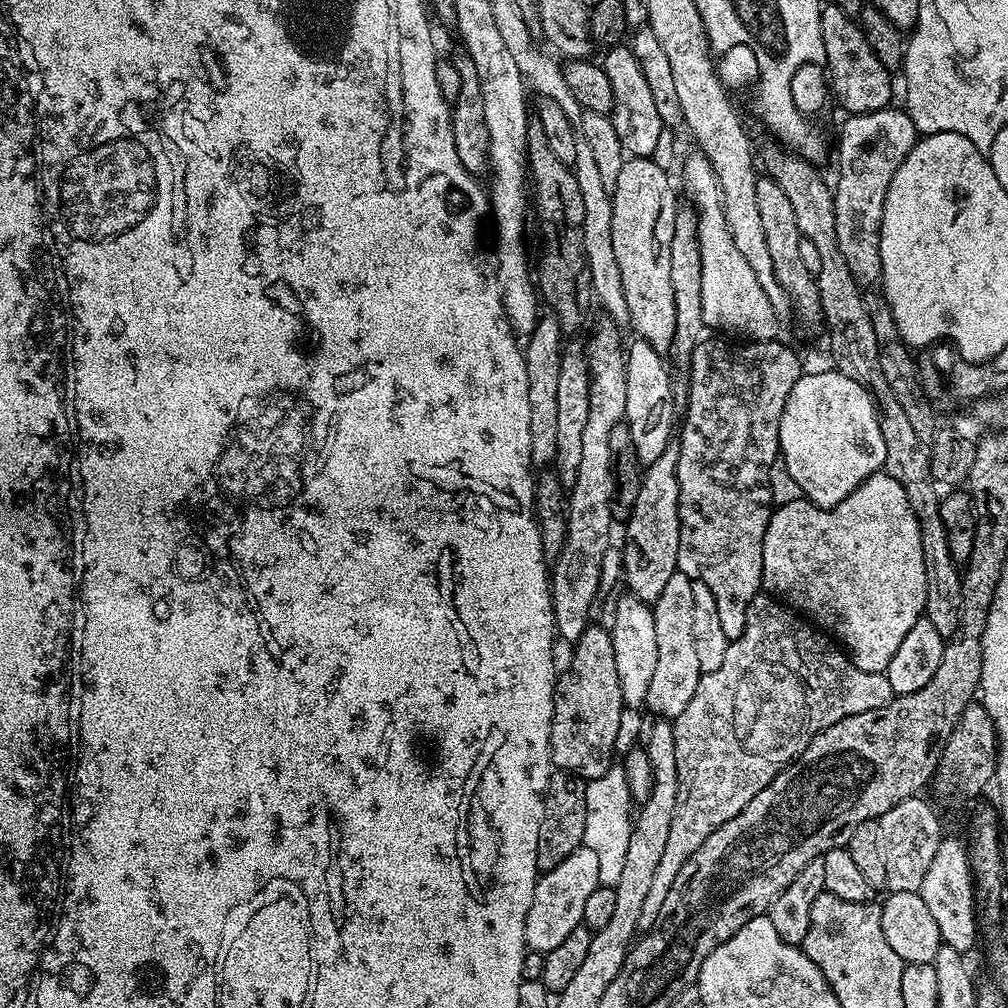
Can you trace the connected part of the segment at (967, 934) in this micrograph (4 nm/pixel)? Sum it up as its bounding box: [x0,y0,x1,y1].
[919,839,978,954]

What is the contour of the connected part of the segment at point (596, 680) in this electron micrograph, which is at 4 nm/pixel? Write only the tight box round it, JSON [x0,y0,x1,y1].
[550,622,626,782]

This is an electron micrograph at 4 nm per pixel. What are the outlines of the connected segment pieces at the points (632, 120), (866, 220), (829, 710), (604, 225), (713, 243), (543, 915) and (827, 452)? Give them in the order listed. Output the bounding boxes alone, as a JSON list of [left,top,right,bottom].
[[602,42,666,157],[834,106,918,286],[637,594,892,933],[571,139,630,326],[684,152,782,341],[525,847,600,952],[778,370,886,508]]

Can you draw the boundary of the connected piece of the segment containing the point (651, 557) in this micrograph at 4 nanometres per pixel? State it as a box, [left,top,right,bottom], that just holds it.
[624,439,680,605]

